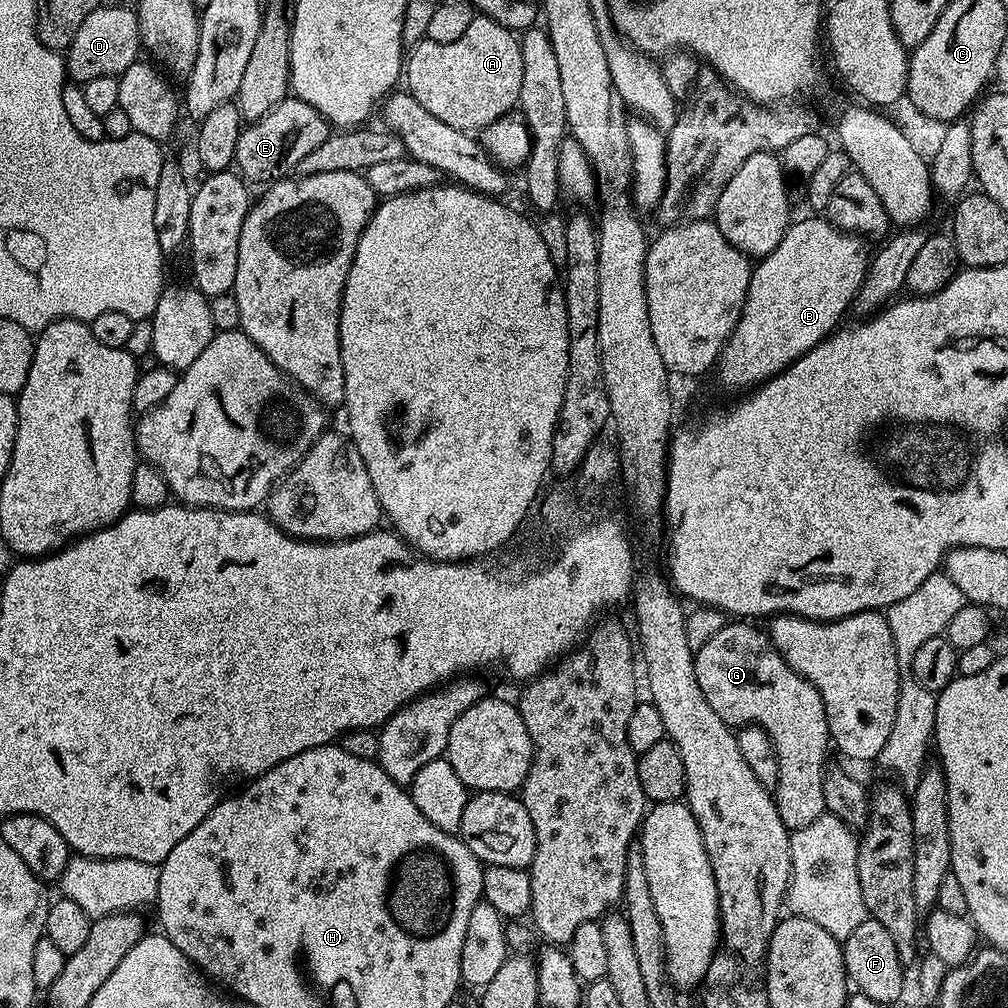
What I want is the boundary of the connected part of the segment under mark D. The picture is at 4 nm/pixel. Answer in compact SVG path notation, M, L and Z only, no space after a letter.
M101 6L86 14L86 22L78 26L74 42L66 50L66 76L78 85L90 82L90 78L119 77L141 55L140 23L135 11L129 8Z

